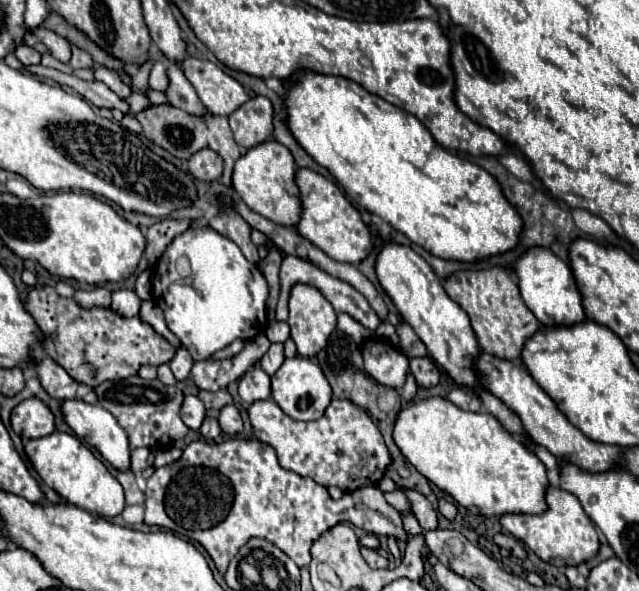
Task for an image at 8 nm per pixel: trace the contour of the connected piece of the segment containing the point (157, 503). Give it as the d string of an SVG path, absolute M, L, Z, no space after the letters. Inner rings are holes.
M204 439L192 441L178 461L156 469L148 479L146 489L144 523L166 527L176 535L198 541L220 573L226 571L230 559L250 537L272 541L298 567L308 565L312 561L312 545L340 521L350 521L374 535L408 539L398 511L386 503L384 493L378 487L344 493L342 499L334 501L322 485L282 469L276 451L258 439L228 439L220 445L206 443ZM210 471L224 475L234 493L228 495L226 485L214 479L204 479L200 485L202 473L208 477Z

